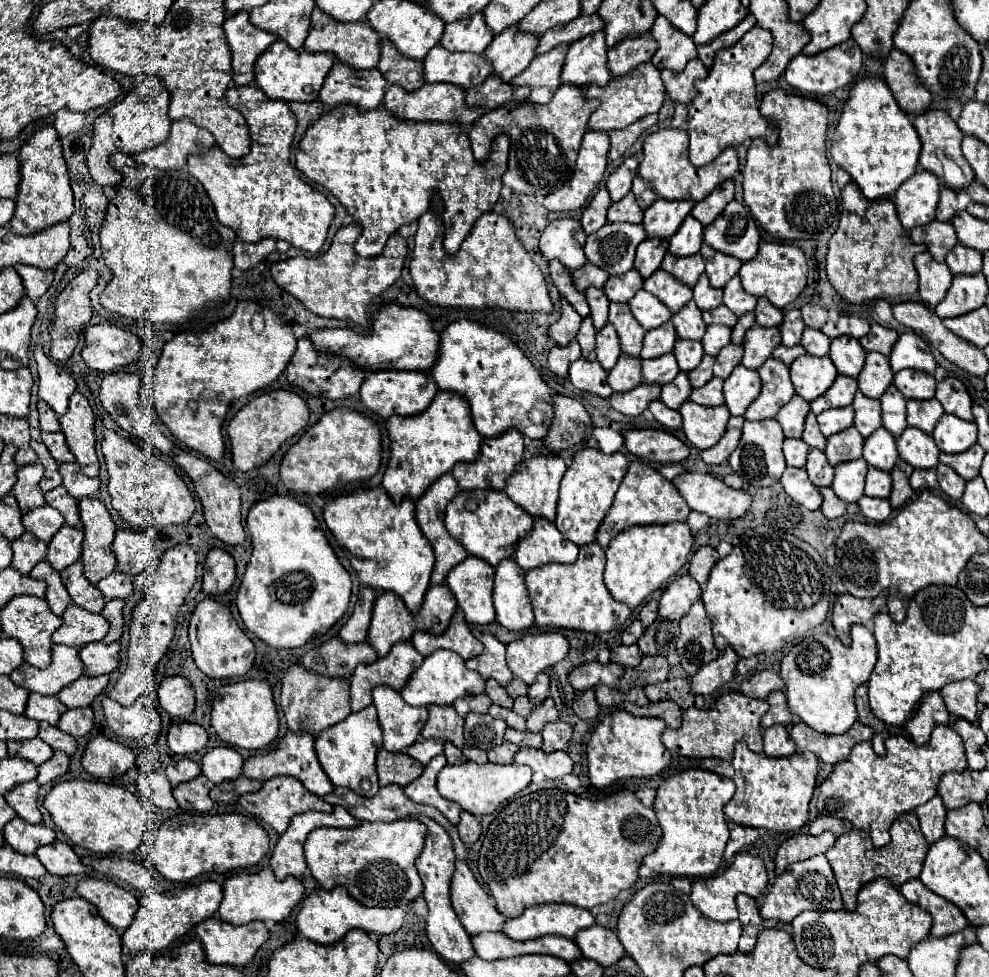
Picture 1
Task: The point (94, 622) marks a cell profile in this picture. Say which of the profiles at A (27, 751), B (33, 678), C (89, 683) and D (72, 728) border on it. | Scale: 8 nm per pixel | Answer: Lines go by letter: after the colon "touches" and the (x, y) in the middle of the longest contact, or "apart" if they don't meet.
A: apart
B: touches (67, 645)
C: apart
D: apart

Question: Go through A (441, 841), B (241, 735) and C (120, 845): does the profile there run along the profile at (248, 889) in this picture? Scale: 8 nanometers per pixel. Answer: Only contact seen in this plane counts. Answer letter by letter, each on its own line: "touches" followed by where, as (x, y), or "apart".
A: apart
B: apart
C: apart

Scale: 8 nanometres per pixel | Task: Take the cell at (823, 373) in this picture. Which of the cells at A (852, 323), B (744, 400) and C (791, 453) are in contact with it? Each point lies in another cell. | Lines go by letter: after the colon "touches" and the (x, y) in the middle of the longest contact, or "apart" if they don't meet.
A: apart
B: apart
C: apart

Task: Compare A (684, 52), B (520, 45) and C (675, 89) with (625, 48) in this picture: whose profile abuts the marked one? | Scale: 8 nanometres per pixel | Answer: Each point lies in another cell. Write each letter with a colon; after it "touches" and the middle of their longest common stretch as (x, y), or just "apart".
A: touches (655, 42)
B: apart
C: apart

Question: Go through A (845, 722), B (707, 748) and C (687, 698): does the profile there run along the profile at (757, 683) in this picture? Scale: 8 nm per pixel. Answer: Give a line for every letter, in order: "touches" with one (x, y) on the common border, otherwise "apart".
A: touches (782, 679)
B: touches (751, 697)
C: apart

